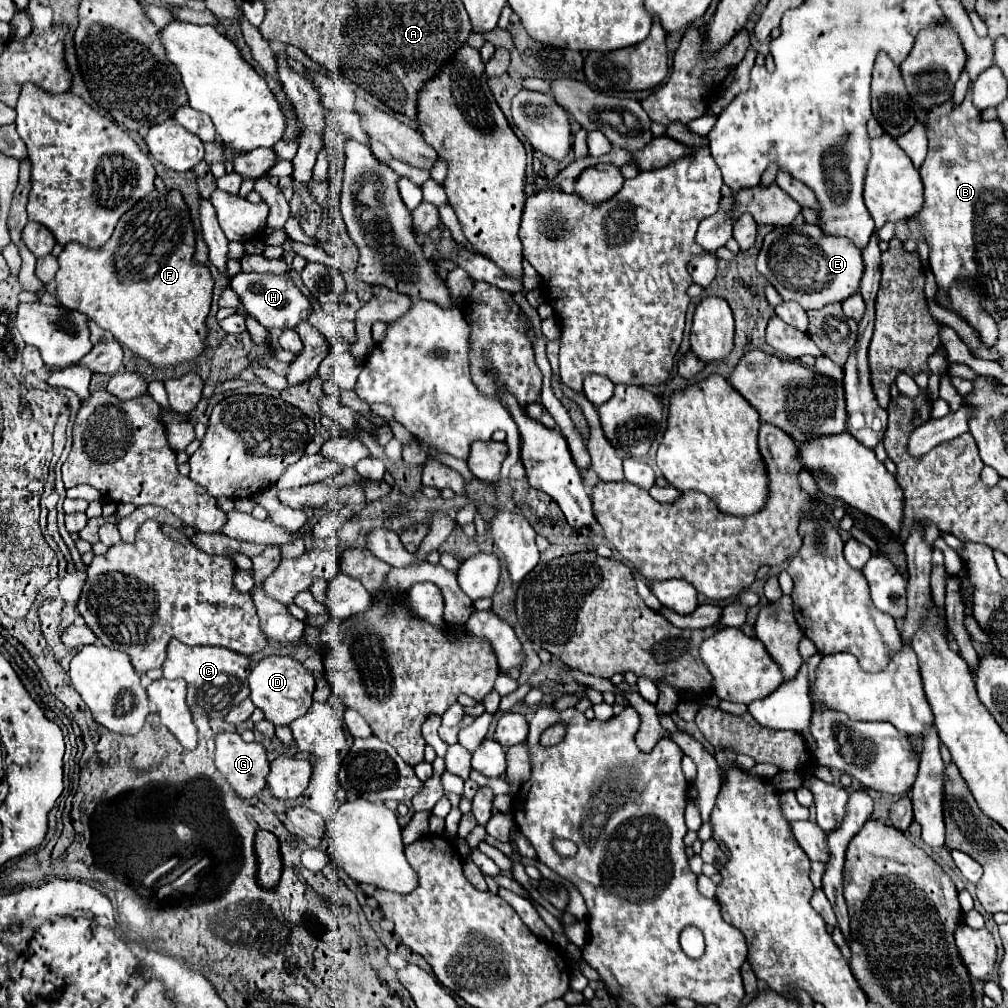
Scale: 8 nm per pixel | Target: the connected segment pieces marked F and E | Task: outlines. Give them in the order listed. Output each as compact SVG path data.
M151 191L131 211L127 211L111 239L99 247L89 249L81 243L67 243L61 251L59 271L55 275L57 295L63 307L83 311L99 327L113 333L113 337L129 347L137 357L149 361L157 369L177 367L195 361L207 349L207 315L211 307L213 277L205 265L193 261L195 253L195 227L189 209L179 191Z
M797 223L775 227L765 235L757 255L757 269L785 301L797 301L803 309L821 309L829 303L841 303L859 291L863 261L861 251L847 239L829 237L815 225Z

